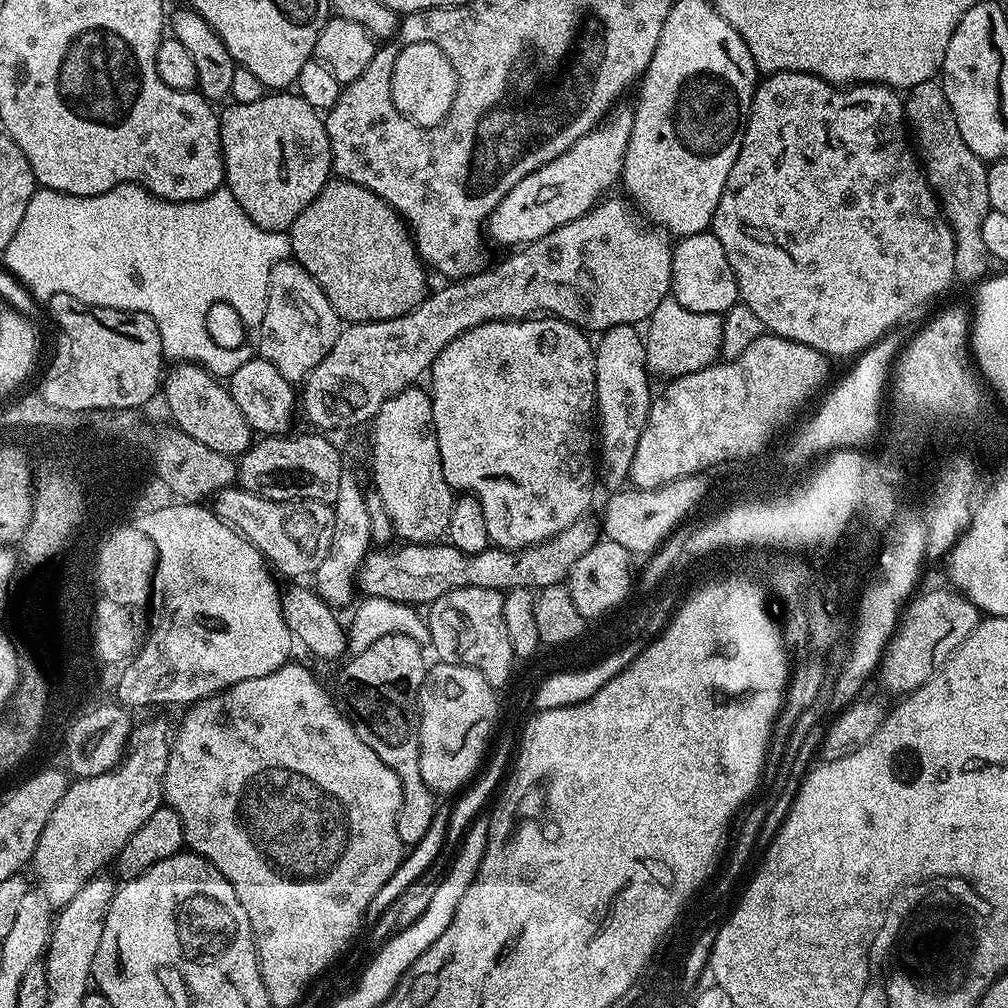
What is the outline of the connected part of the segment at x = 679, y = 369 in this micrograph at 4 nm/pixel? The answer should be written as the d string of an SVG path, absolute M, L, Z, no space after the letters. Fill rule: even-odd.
M671 296L663 299L655 308L654 314L649 316L646 324L648 332L646 331L644 336L645 362L649 375L658 376L662 378L661 380L676 379L686 374L696 373L698 370L715 363L721 355L723 324L723 315L721 313L702 314L701 312L686 310Z

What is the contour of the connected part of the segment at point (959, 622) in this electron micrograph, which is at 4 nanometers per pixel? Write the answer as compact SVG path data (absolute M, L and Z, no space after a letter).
M951 586L943 587L932 588L929 592L917 591L904 605L903 611L900 613L899 624L880 659L878 678L880 676L880 684L886 691L907 694L918 686L922 686L950 659L954 650L958 650L958 646L962 646L962 642L966 642L968 635L980 623L982 613L979 608L974 606L974 602L970 602L961 592L957 592Z

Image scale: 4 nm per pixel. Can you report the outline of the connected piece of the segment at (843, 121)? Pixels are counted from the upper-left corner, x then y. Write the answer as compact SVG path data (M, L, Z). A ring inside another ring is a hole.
M774 72L765 75L756 85L742 146L734 166L730 166L730 178L726 178L722 198L718 198L718 210L714 210L710 230L718 242L722 242L722 250L726 250L730 270L734 270L740 291L739 299L758 316L763 327L773 336L805 344L829 358L859 356L887 332L895 329L911 308L942 295L954 284L956 234L944 217L944 210L929 186L910 143L910 129L906 123L901 93L886 84L837 86L809 72Z

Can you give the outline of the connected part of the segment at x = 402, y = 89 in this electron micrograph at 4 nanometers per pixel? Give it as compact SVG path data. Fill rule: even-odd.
M414 42L403 45L396 53L392 67L392 101L400 114L413 120L419 128L433 128L452 115L452 104L456 100L456 71L446 54L434 42Z

